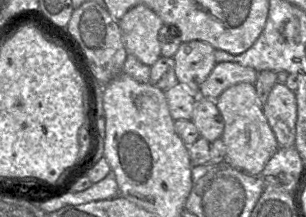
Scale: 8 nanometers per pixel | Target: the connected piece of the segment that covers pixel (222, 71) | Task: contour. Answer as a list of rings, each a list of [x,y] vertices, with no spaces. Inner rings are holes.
[[[234,62],[216,63],[207,79],[201,84],[199,96],[216,100],[226,89],[238,83],[255,84],[258,72]]]

